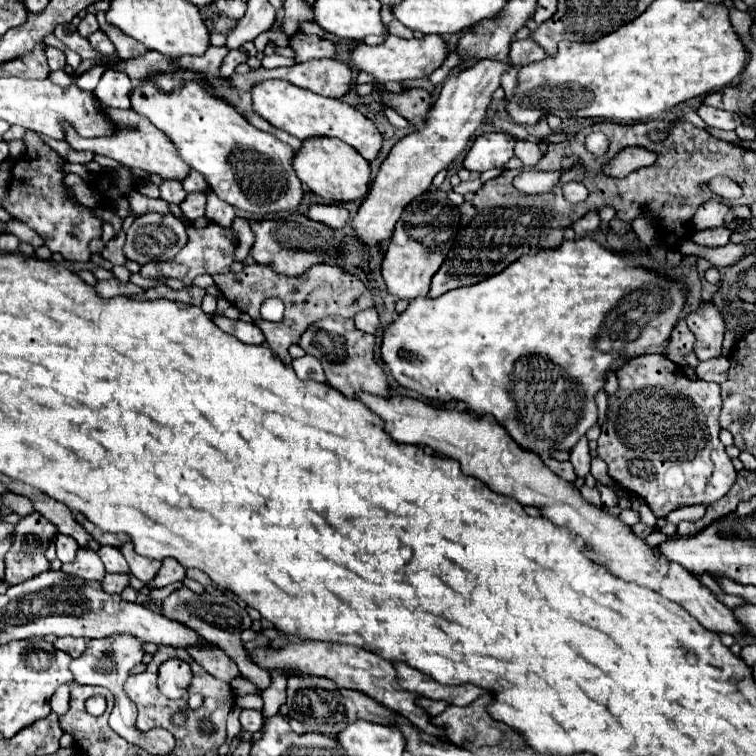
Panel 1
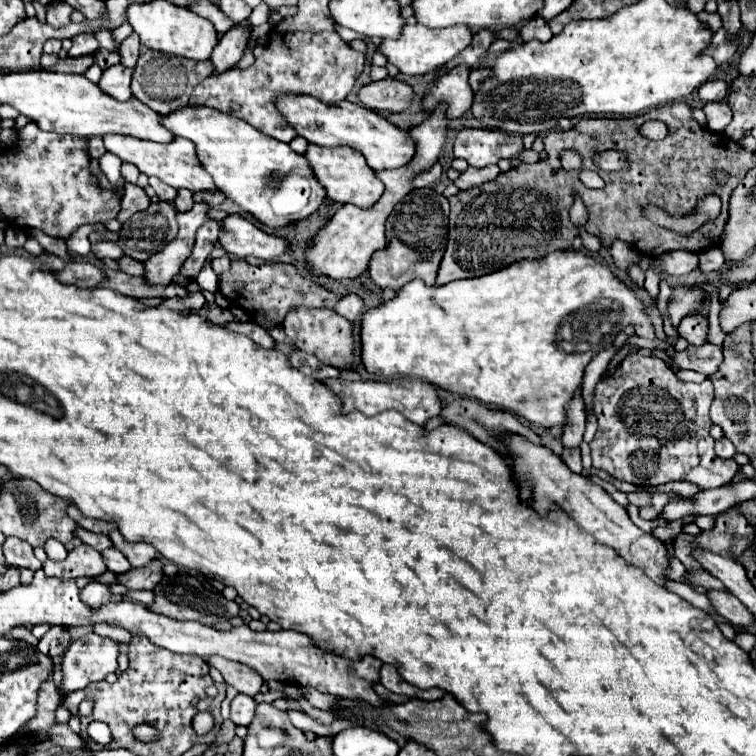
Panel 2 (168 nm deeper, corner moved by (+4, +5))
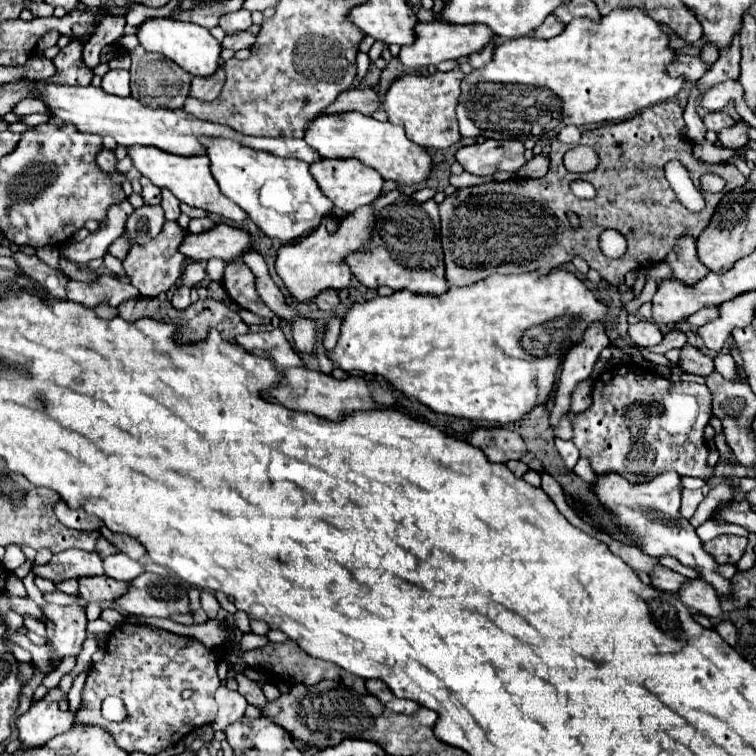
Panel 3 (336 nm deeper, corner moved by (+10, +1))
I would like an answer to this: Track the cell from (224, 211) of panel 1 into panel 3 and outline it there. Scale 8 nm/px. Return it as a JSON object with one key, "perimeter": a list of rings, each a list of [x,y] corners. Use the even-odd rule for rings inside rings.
{"perimeter":[[[164,222],[162,232],[156,238],[152,238],[152,242],[132,244],[128,256],[124,258],[124,268],[132,286],[136,286],[142,296],[154,298],[162,292],[168,292],[168,288],[178,282],[184,264],[184,256],[178,252],[182,240],[184,240],[184,230],[176,222]]]}

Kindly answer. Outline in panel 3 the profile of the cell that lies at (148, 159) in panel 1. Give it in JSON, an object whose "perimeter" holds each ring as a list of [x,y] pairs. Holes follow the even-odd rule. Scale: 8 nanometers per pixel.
{"perimeter":[[[134,146],[128,148],[128,156],[134,160],[134,166],[142,172],[142,176],[150,178],[152,184],[156,184],[158,188],[168,188],[180,202],[194,206],[194,208],[202,208],[210,214],[218,214],[226,220],[232,220],[236,224],[244,222],[248,218],[248,214],[234,204],[230,198],[226,198],[212,172],[210,172],[210,160],[206,156],[196,156],[196,158],[184,158],[184,156],[176,156],[176,154],[168,154],[164,150],[156,150],[154,146]]]}

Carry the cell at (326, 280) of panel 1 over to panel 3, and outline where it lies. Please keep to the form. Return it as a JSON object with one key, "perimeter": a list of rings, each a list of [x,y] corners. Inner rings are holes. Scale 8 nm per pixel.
{"perimeter":[[[228,262],[226,272],[224,272],[224,288],[230,294],[230,298],[240,304],[242,308],[264,316],[264,318],[274,318],[274,312],[262,302],[262,298],[256,292],[256,284],[254,284],[254,274],[252,270],[248,270],[248,266],[244,262]]]}

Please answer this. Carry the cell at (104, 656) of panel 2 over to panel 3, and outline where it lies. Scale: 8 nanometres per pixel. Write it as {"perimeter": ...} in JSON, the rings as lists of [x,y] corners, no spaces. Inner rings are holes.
{"perimeter":[[[52,688],[44,700],[32,704],[26,714],[16,718],[16,738],[20,740],[20,750],[40,748],[48,742],[48,738],[54,738],[72,726],[74,718],[58,708],[58,700],[62,696],[64,692],[60,688]]]}

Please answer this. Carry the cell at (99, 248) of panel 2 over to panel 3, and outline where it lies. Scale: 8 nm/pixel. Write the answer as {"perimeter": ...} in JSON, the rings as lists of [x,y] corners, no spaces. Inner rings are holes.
{"perimeter":[[[104,254],[104,266],[106,266],[106,270],[110,270],[114,276],[126,276],[122,262],[120,262],[118,258],[110,256],[110,254]]]}

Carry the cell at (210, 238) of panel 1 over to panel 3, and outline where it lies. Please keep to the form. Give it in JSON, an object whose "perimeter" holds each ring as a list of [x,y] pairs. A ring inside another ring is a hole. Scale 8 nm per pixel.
{"perimeter":[[[204,216],[204,218],[190,220],[190,224],[188,224],[188,230],[190,230],[192,234],[200,234],[200,232],[206,232],[206,230],[210,230],[212,226],[214,226],[214,222],[212,222],[208,216]]]}

